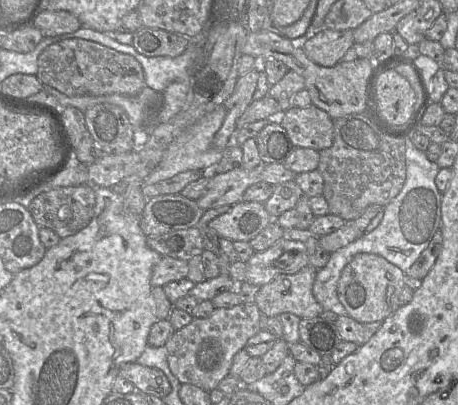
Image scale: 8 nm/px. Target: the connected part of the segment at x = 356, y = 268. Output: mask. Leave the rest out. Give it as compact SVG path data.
M359 253L344 267L337 284L337 294L347 314L360 323L380 321L399 308L399 295L405 287L405 272L374 253Z

